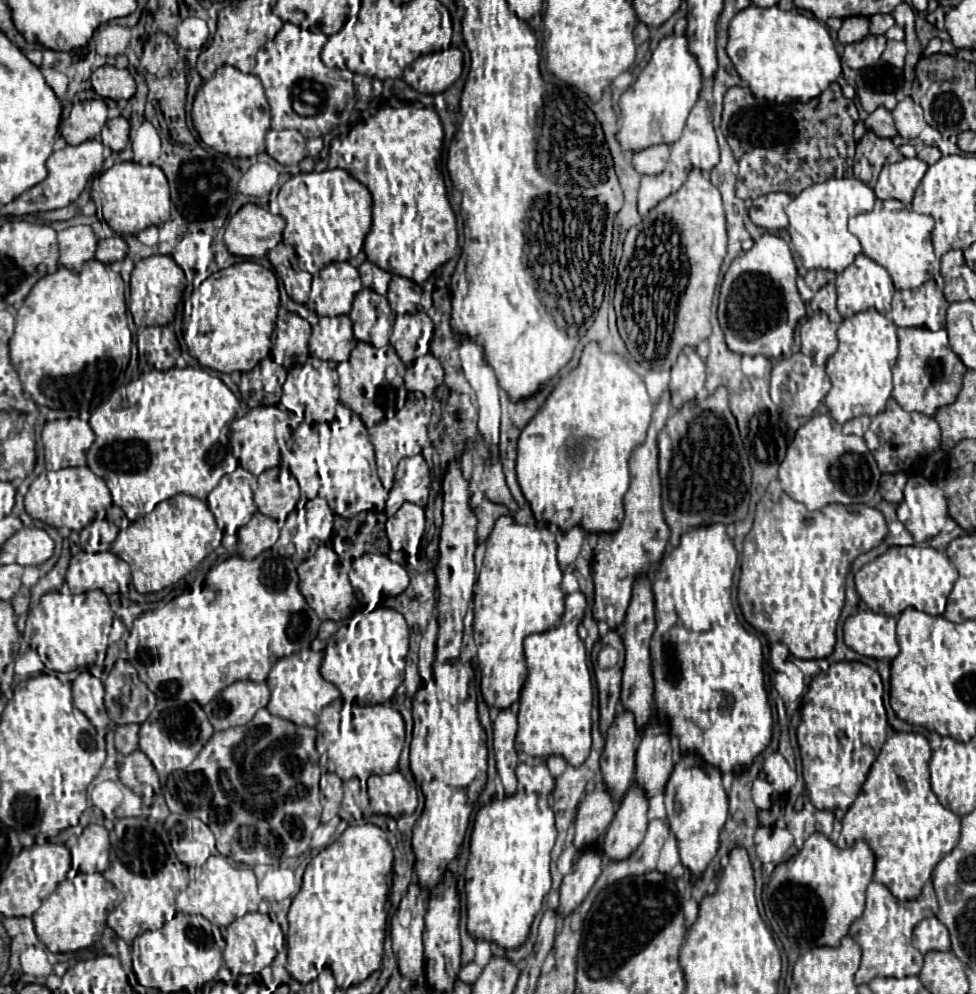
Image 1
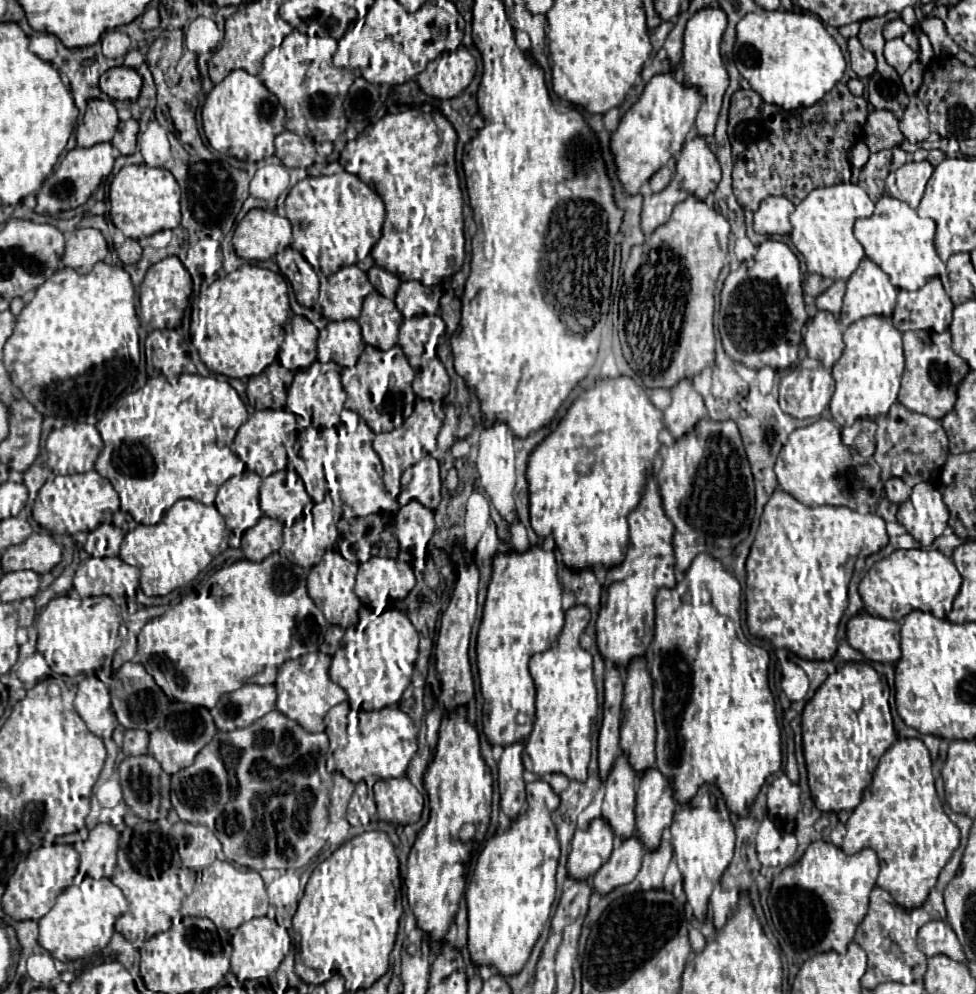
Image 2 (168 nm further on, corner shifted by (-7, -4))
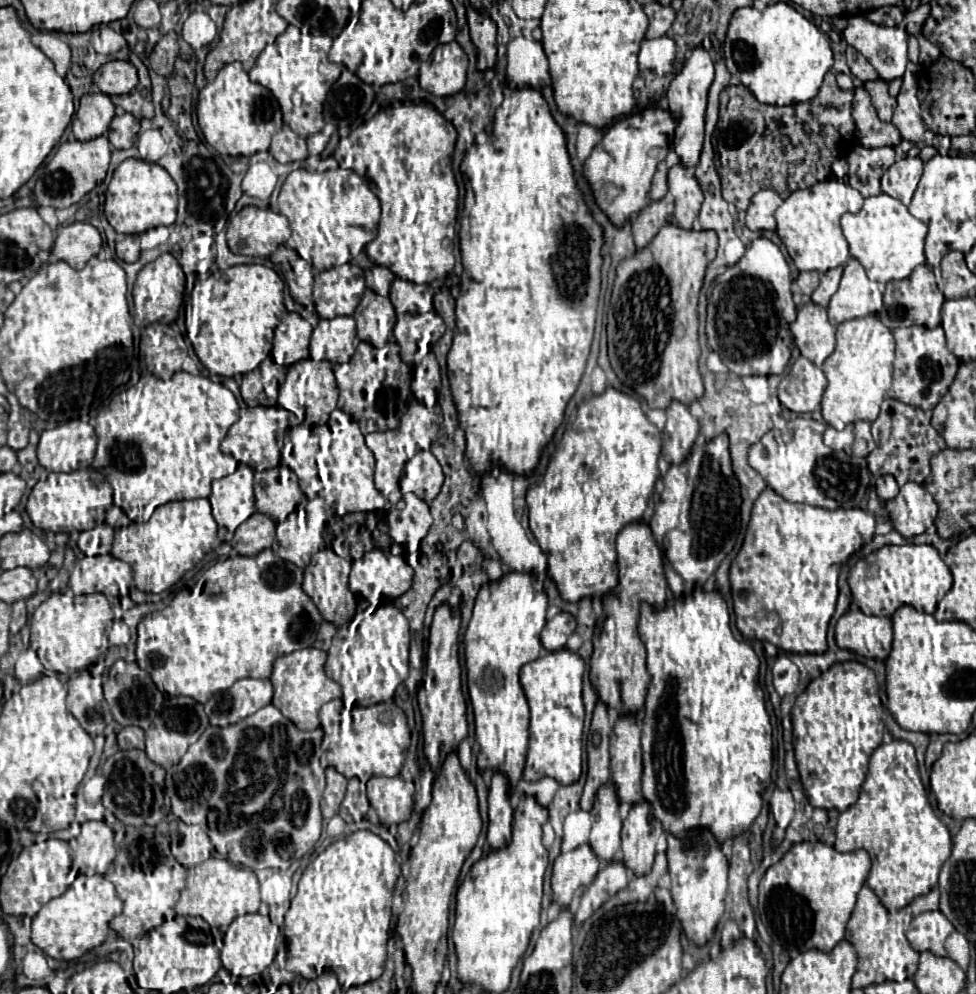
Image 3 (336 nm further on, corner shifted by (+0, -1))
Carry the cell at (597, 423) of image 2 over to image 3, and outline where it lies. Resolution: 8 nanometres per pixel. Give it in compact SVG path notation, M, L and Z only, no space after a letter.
M608 387L604 393L600 395L594 395L594 397L588 397L586 401L582 401L578 405L578 411L576 411L576 419L566 427L560 443L556 445L550 461L548 461L548 467L542 475L542 479L532 487L528 487L528 493L526 493L526 503L528 503L528 511L530 511L530 531L532 535L536 537L538 545L542 547L542 551L546 553L548 557L548 573L550 577L554 579L554 583L558 585L560 589L560 595L566 599L566 601L578 601L582 597L588 597L588 595L604 595L606 591L610 591L612 587L616 587L618 583L618 565L616 565L616 535L620 533L620 529L632 521L640 521L644 517L644 511L650 503L650 497L652 497L652 491L654 491L654 485L658 481L658 457L660 457L660 447L662 447L662 441L660 441L660 431L658 427L644 415L644 411L640 409L640 403L632 397L632 395L626 395L622 391L618 391L616 387Z

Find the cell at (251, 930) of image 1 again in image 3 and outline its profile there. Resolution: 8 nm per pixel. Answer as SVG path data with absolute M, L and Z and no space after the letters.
M260 913L242 915L232 921L224 935L224 947L220 951L220 959L226 971L234 977L250 977L262 973L276 957L276 941L270 937L270 919L262 917Z

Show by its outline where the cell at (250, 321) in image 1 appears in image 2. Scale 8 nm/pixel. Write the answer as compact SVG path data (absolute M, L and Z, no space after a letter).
M243 264L219 278L193 302L190 333L201 360L211 372L227 378L249 378L261 374L275 361L289 316L287 282L281 274Z

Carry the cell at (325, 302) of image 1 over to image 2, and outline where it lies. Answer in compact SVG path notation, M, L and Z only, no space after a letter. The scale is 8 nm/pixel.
M345 266L327 276L319 296L323 316L327 320L359 318L365 296L373 290L367 274L357 266Z

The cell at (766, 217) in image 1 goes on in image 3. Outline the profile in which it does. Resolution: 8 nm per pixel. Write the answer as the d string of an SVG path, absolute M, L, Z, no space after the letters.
M764 189L758 191L752 201L750 207L746 211L746 227L750 231L766 231L766 229L776 229L776 219L774 219L774 211L782 205L782 199L776 191Z

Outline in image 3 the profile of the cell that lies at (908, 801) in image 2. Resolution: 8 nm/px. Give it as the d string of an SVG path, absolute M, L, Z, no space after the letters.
M892 739L872 753L870 771L858 801L838 817L834 847L838 851L866 849L870 853L872 871L868 885L888 911L906 907L938 883L938 873L950 857L952 841L948 827L934 815L928 803L910 743Z

